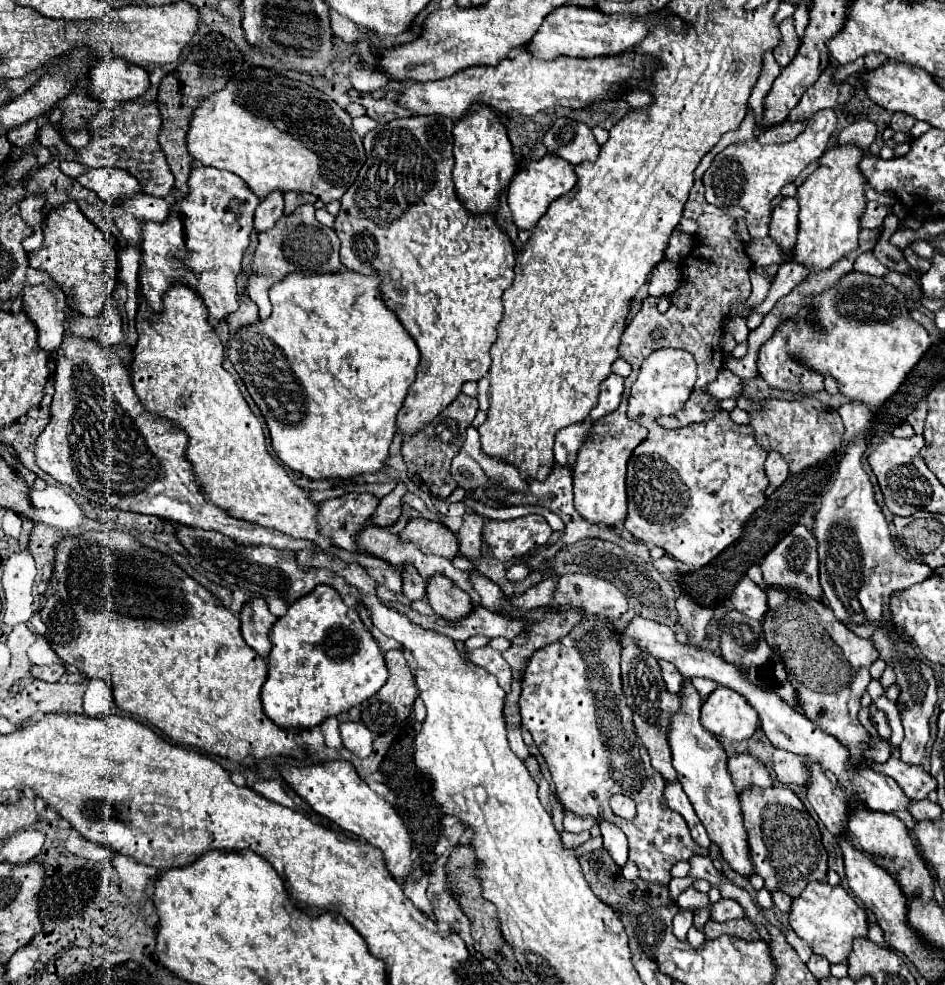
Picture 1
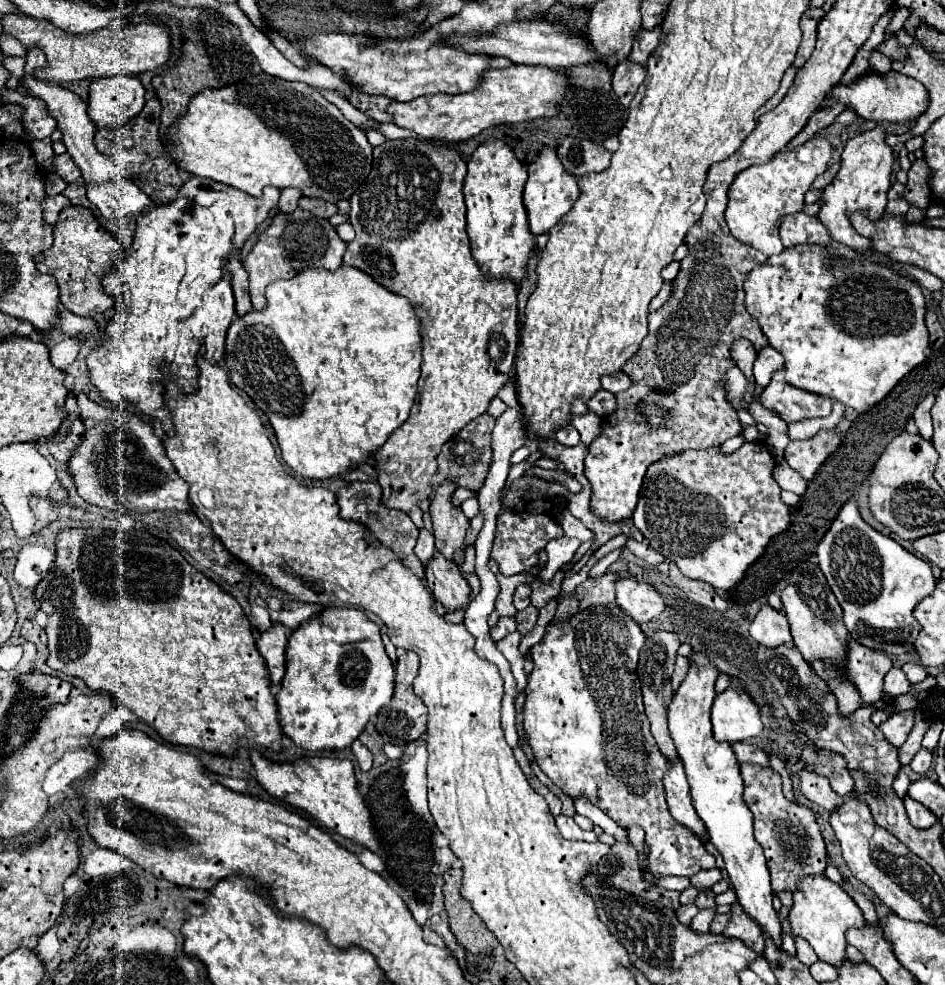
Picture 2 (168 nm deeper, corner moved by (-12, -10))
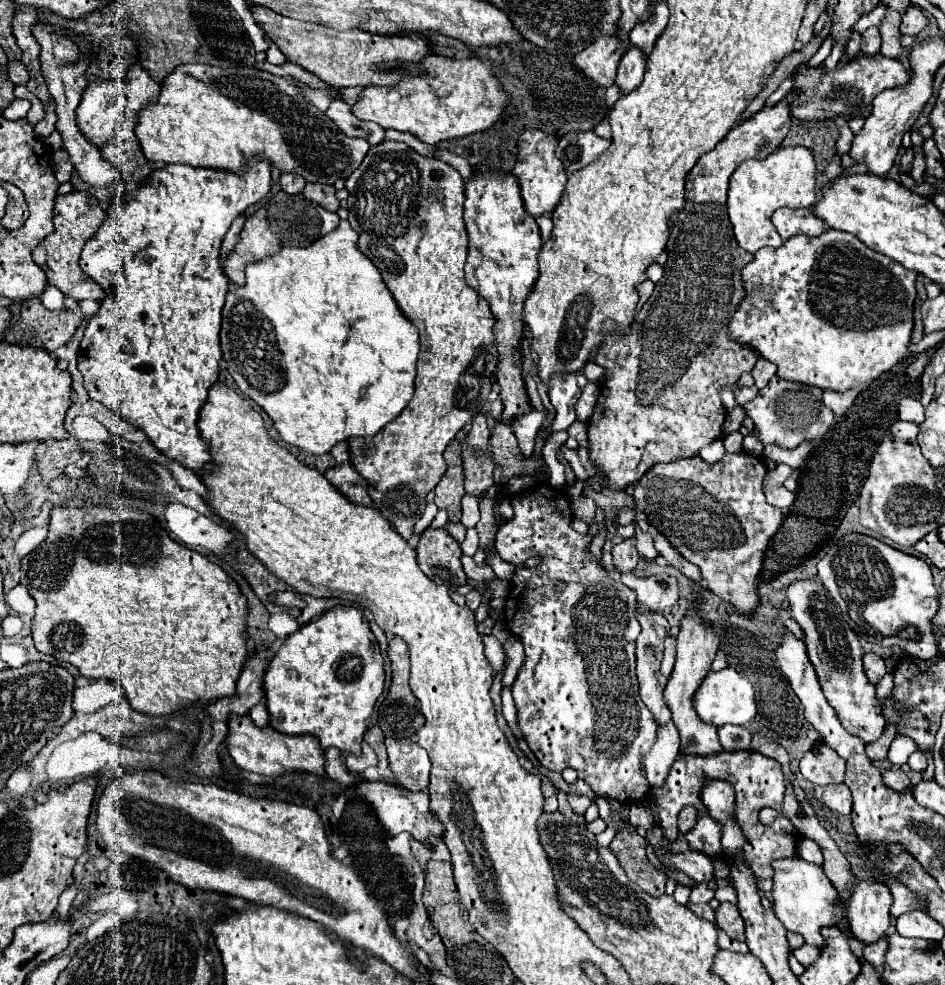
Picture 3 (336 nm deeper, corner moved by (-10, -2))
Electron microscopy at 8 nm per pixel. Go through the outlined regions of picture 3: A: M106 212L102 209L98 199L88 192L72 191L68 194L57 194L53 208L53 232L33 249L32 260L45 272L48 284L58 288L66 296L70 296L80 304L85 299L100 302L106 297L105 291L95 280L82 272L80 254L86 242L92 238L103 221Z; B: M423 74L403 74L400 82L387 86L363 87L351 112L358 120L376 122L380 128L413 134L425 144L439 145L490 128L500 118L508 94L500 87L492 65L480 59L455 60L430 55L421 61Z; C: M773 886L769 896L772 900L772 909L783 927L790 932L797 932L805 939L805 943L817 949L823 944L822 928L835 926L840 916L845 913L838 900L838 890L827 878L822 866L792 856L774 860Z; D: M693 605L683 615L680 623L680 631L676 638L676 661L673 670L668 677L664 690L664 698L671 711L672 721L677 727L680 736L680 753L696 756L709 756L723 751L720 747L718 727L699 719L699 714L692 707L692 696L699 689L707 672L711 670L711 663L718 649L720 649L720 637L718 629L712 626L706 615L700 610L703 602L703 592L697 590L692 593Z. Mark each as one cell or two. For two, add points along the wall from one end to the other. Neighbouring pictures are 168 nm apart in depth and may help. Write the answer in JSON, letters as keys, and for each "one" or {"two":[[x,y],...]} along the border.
{"A":"one","B":"one","C":"one","D":"one"}

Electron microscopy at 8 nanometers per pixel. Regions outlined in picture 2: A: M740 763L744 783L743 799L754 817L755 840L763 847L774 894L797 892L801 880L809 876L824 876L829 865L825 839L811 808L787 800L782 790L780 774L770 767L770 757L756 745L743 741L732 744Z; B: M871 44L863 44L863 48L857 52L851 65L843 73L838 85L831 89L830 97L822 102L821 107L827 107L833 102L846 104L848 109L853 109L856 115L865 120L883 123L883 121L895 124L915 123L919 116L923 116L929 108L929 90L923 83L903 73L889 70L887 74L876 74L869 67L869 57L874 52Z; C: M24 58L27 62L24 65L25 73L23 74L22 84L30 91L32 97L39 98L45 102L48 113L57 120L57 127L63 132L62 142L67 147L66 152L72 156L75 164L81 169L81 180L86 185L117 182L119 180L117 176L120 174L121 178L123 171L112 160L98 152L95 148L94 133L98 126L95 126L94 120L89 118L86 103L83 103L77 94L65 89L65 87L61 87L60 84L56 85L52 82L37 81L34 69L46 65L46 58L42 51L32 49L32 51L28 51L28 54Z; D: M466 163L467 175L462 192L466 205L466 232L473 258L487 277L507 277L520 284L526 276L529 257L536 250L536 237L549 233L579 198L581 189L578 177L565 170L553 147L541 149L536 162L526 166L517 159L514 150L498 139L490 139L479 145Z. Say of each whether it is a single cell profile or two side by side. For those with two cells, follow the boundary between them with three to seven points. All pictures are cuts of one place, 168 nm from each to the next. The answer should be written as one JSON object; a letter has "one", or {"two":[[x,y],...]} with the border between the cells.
{"A":{"two":[[741,762],[750,762],[756,766],[769,767]]},"B":{"two":[[871,71],[864,73],[849,83],[840,83]]},"C":"one","D":{"two":[[527,166],[527,177],[523,186],[522,200],[526,211],[528,230],[535,237]]}}

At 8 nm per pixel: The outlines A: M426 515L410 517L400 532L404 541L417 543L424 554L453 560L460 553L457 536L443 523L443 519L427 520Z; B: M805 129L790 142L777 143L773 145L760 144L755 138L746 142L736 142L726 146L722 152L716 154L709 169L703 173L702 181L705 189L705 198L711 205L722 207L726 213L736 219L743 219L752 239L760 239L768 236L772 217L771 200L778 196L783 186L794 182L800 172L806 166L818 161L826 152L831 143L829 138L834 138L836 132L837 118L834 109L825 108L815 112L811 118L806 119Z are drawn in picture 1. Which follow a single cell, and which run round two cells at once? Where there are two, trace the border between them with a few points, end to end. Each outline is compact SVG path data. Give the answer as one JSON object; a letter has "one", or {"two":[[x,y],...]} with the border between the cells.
{"A":"one","B":"one"}

